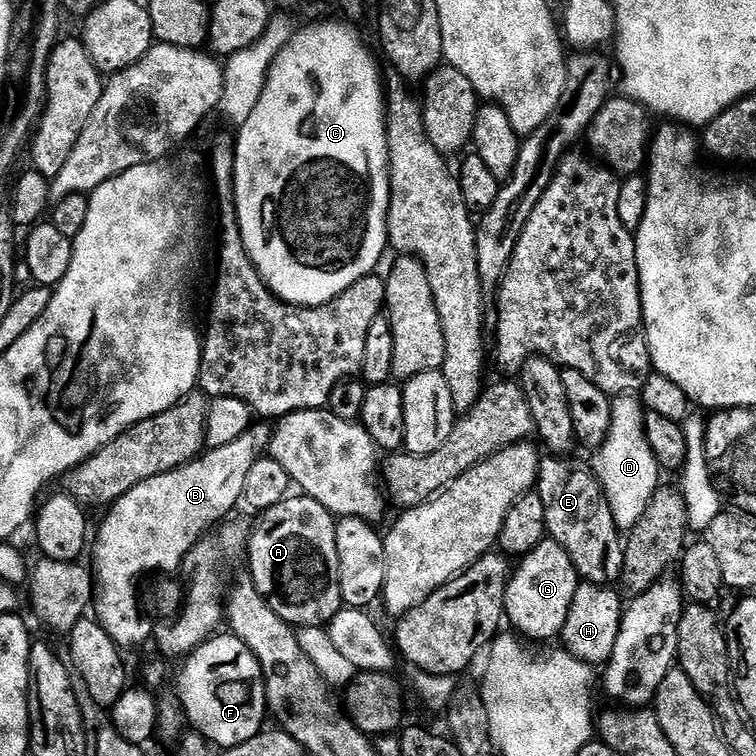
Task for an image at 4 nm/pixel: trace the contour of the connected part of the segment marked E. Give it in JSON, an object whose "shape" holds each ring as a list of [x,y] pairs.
{"shape":[[[568,458],[541,459],[535,491],[542,498],[542,506],[546,506],[548,536],[570,554],[581,577],[590,584],[612,586],[624,570],[624,540],[596,473],[584,468],[571,464]]]}

